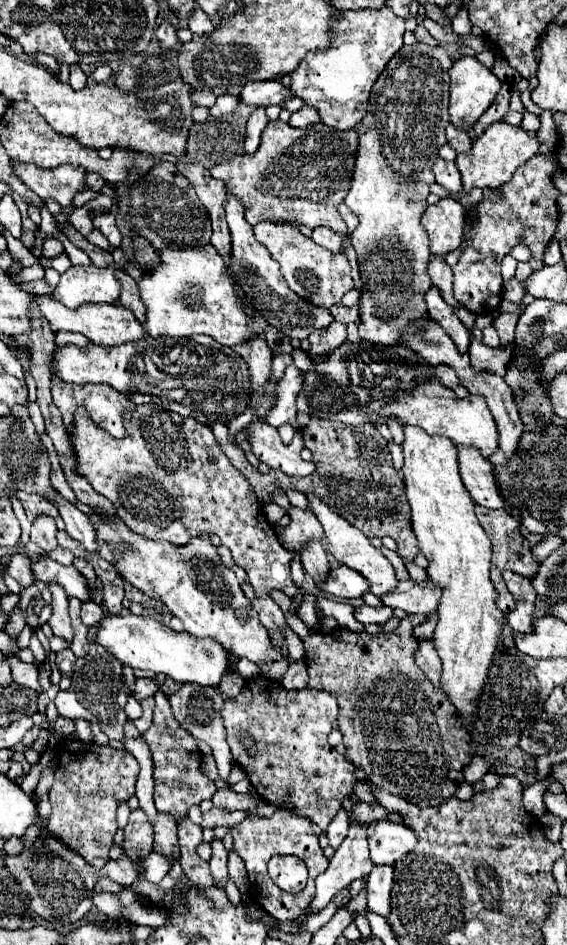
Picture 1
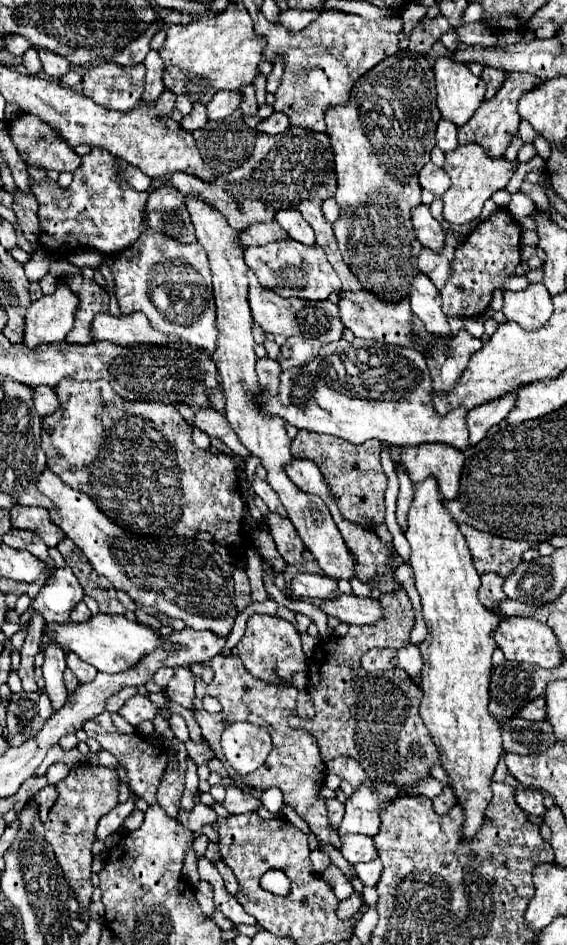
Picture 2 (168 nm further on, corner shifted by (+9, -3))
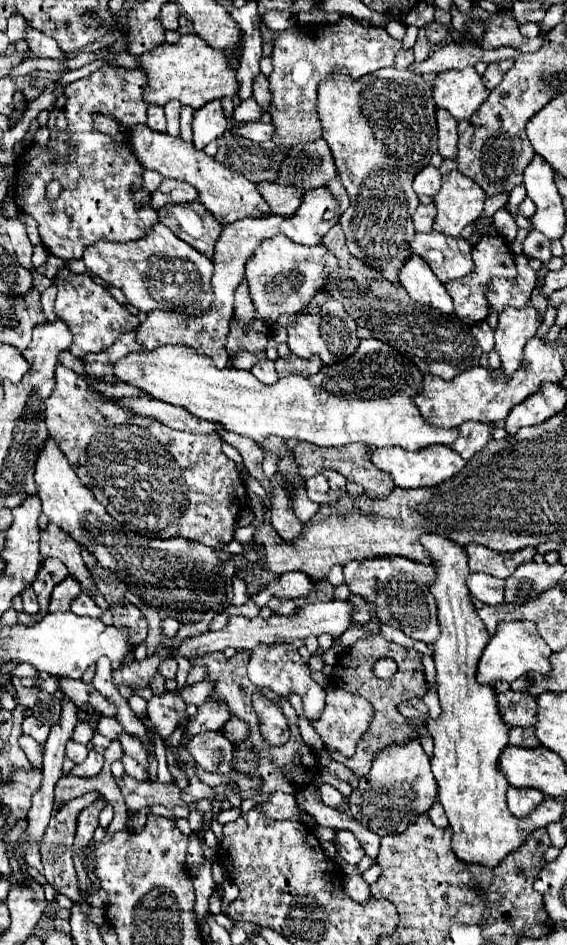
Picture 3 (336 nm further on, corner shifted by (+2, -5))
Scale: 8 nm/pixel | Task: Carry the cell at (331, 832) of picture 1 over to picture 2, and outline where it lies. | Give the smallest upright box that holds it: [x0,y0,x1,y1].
[326,799,344,827]

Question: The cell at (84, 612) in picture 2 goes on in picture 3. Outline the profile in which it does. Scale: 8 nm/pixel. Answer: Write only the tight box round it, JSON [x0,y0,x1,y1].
[71,593,103,617]

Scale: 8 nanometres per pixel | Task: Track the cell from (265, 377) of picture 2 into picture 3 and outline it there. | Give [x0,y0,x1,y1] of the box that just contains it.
[251,361,279,385]

